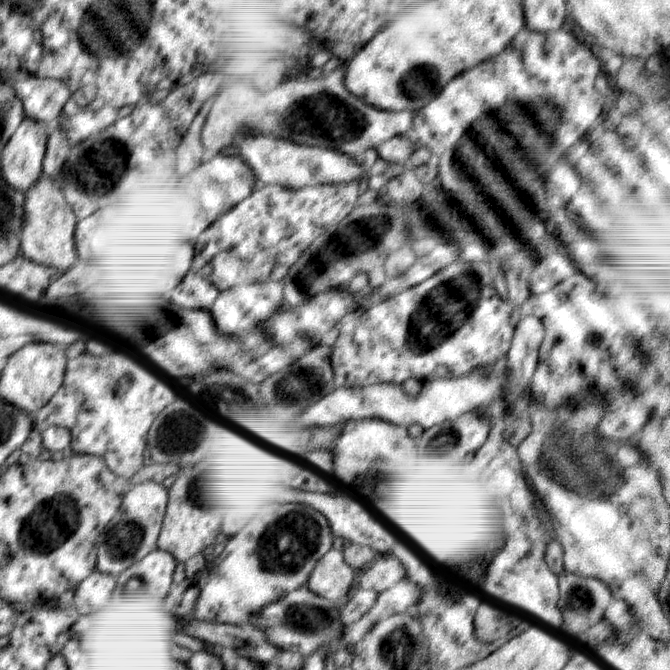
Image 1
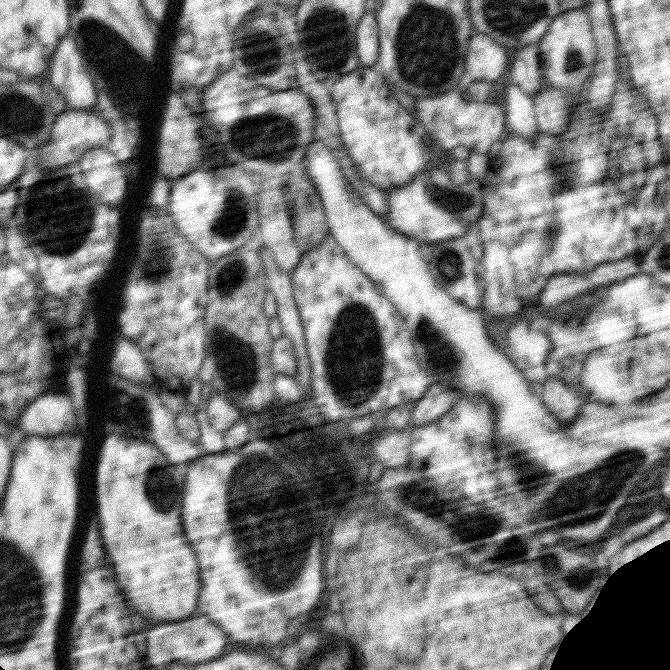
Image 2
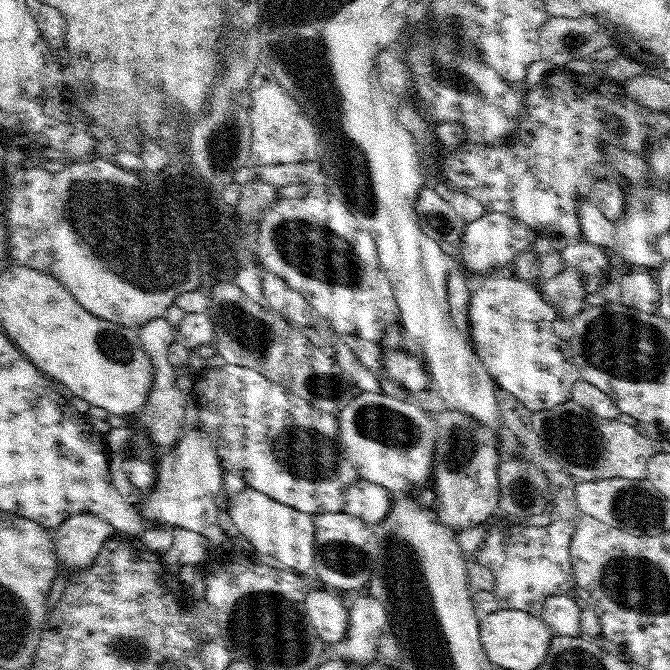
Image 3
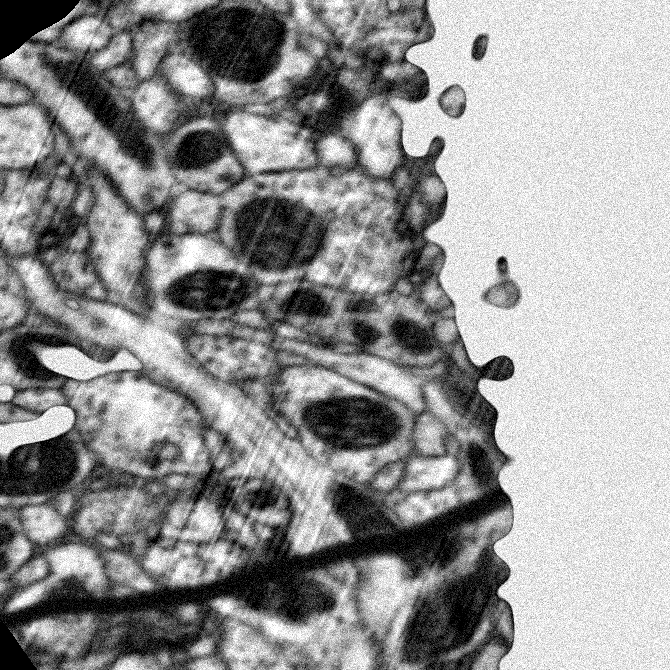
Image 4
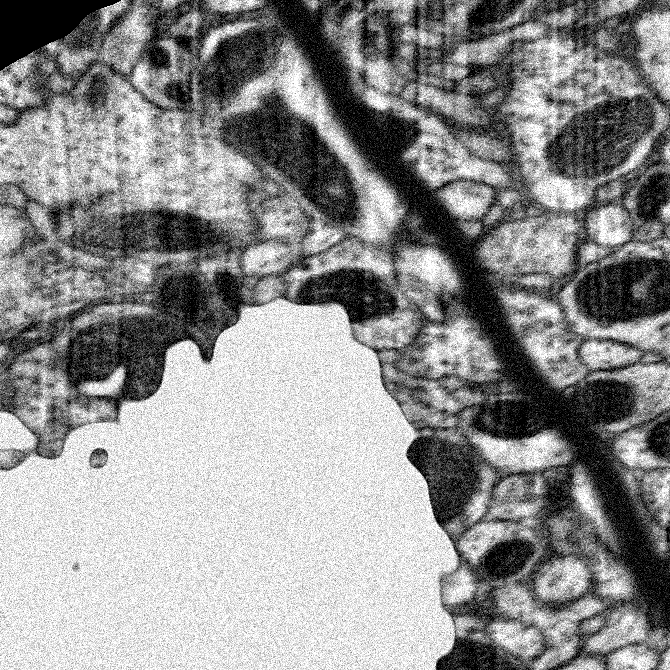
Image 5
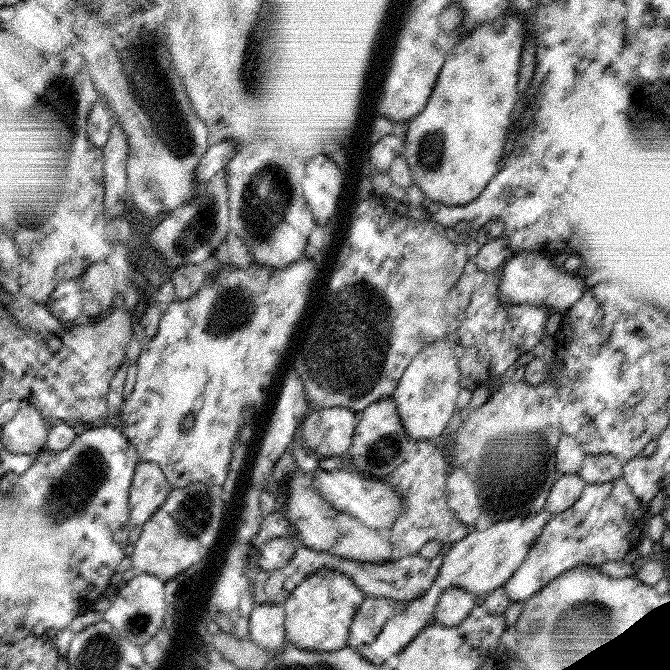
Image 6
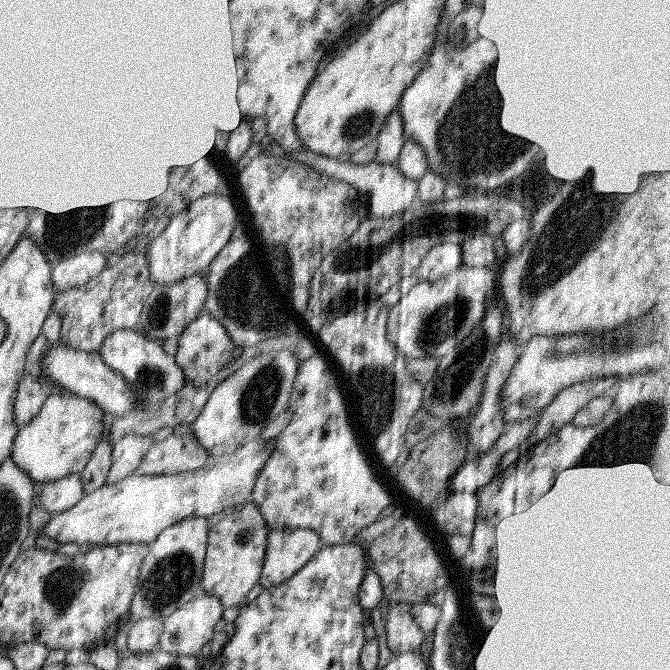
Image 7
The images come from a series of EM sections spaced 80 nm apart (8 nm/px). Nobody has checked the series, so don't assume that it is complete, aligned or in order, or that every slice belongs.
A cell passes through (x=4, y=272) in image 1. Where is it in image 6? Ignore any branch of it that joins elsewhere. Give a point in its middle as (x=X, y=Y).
(x=455, y=603)

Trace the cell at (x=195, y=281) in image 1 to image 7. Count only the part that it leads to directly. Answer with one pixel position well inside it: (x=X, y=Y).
(x=203, y=350)

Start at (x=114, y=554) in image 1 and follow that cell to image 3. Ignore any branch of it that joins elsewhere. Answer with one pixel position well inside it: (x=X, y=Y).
(x=637, y=508)

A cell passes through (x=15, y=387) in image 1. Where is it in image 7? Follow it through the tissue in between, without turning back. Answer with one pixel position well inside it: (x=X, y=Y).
(x=58, y=440)

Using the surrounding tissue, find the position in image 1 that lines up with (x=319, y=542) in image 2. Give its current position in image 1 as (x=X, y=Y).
(x=558, y=156)

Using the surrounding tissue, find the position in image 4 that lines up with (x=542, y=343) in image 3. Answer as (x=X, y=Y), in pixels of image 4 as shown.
(x=111, y=431)

